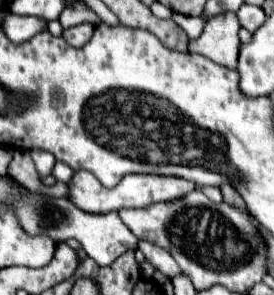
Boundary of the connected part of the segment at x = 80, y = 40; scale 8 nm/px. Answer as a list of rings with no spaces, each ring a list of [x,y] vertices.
[[[80,23],[80,25],[74,25],[74,27],[70,27],[70,29],[64,29],[64,39],[70,43],[70,45],[76,45],[76,47],[80,47],[80,45],[86,45],[90,39],[92,39],[92,35],[94,35],[94,25],[90,25],[90,23]]]

